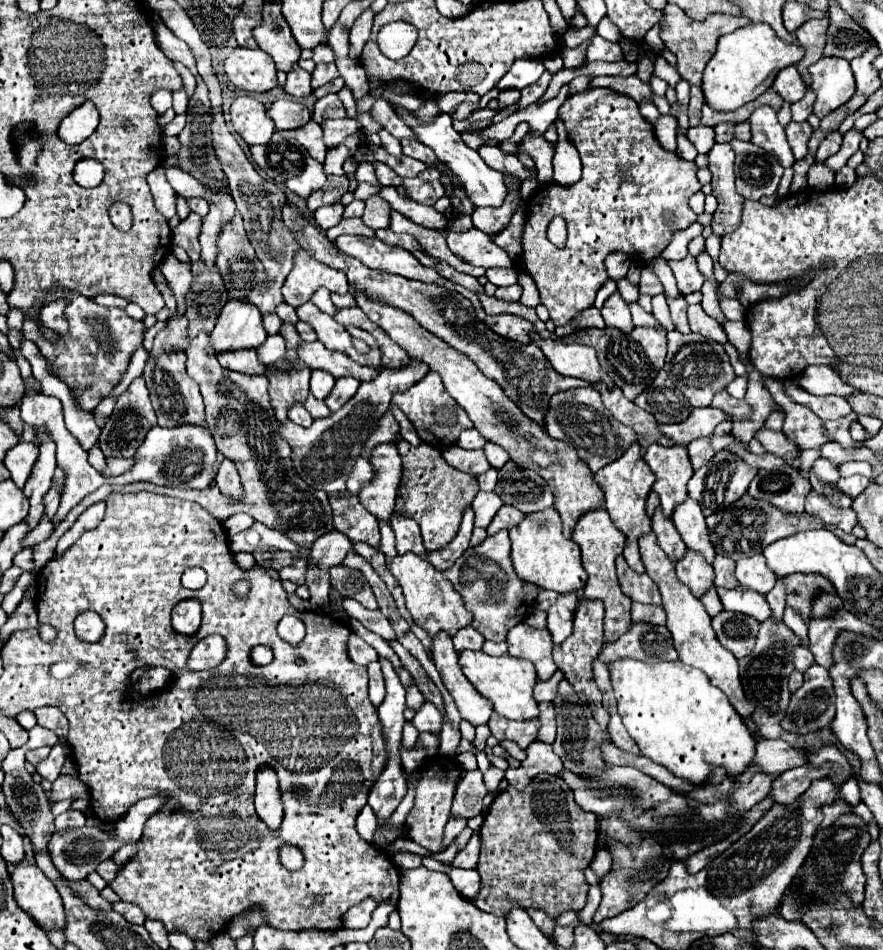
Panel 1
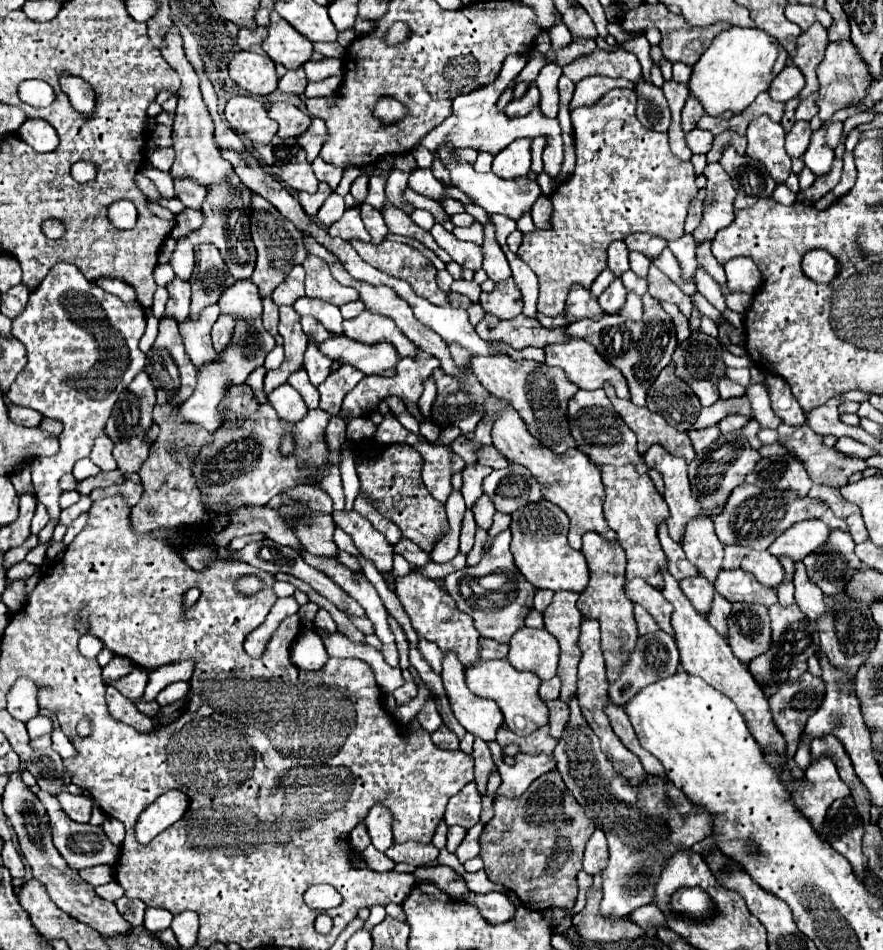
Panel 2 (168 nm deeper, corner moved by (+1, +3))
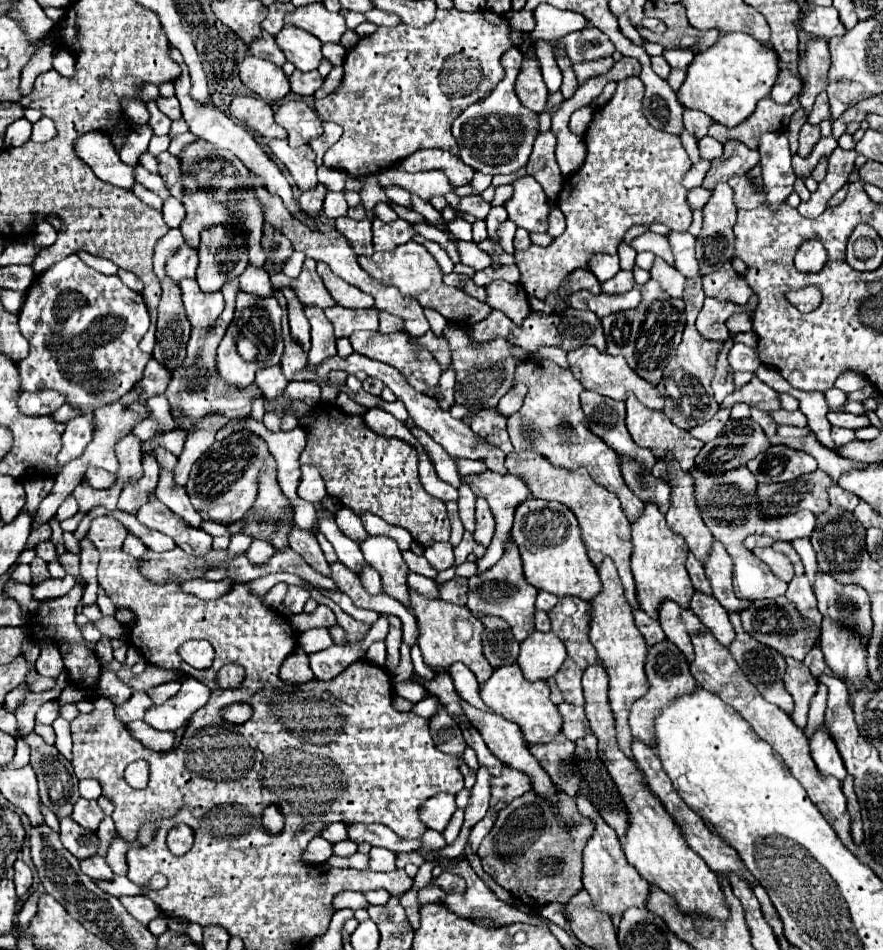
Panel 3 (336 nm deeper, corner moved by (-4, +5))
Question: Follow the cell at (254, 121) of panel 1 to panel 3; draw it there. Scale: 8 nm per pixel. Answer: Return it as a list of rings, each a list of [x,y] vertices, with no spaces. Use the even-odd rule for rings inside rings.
[[[237,96],[231,102],[231,114],[247,128],[259,132],[265,138],[287,138],[285,128],[273,120],[273,110],[267,102],[253,96]]]

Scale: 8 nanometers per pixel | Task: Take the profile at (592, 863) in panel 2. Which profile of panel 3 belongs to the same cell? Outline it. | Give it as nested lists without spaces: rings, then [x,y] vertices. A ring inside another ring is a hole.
[[[583,794],[577,796],[577,810],[583,818],[589,818],[595,824],[591,838],[583,848],[583,886],[591,894],[595,908],[609,916],[621,916],[631,906],[645,908],[649,884],[643,882],[643,878],[639,878],[639,872],[627,862],[615,830],[611,830],[611,826],[599,818],[599,812],[595,806],[591,806],[591,802],[587,802],[587,798],[583,798]]]

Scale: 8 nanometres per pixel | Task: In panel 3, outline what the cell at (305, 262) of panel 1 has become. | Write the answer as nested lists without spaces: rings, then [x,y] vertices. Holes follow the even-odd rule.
[[[323,262],[317,264],[317,274],[323,278],[325,288],[333,296],[333,300],[343,308],[373,308],[373,298],[361,292],[359,288],[347,284],[337,274],[331,272],[331,268]]]

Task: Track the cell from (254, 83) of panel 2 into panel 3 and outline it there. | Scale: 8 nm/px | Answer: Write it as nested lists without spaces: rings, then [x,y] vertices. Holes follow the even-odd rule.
[[[247,56],[239,66],[241,82],[269,102],[277,102],[291,92],[289,78],[269,60]]]

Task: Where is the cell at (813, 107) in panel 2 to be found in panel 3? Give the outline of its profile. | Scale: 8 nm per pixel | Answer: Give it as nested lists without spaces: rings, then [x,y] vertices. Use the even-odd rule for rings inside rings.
[[[821,92],[821,94],[817,96],[817,100],[815,100],[815,106],[813,106],[807,122],[809,122],[809,124],[819,124],[819,122],[823,122],[823,120],[829,120],[829,118],[831,118],[829,114],[831,114],[831,110],[829,110],[827,94]]]

